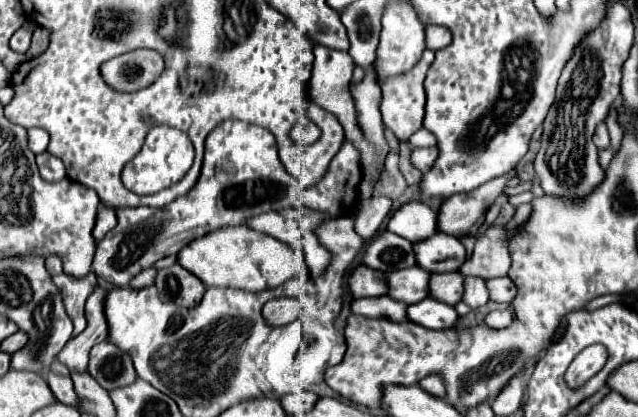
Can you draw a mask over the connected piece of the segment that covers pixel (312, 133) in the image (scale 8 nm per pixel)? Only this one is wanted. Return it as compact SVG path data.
M301 117L299 123L295 125L295 129L291 131L291 137L299 143L299 145L311 145L313 141L317 141L319 137L319 127L315 123L311 123L307 117Z

